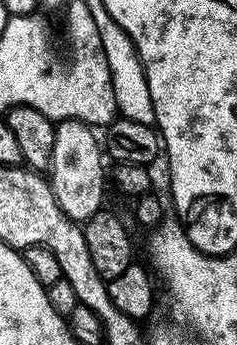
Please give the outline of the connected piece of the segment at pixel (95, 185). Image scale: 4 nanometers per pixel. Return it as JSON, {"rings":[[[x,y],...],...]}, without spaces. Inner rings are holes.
{"rings":[[[61,119],[55,124],[53,135],[52,157],[48,168],[48,182],[53,190],[63,213],[77,223],[84,223],[101,210],[104,199],[104,153],[101,142],[95,137],[95,130],[89,124],[80,122],[79,119]]]}

